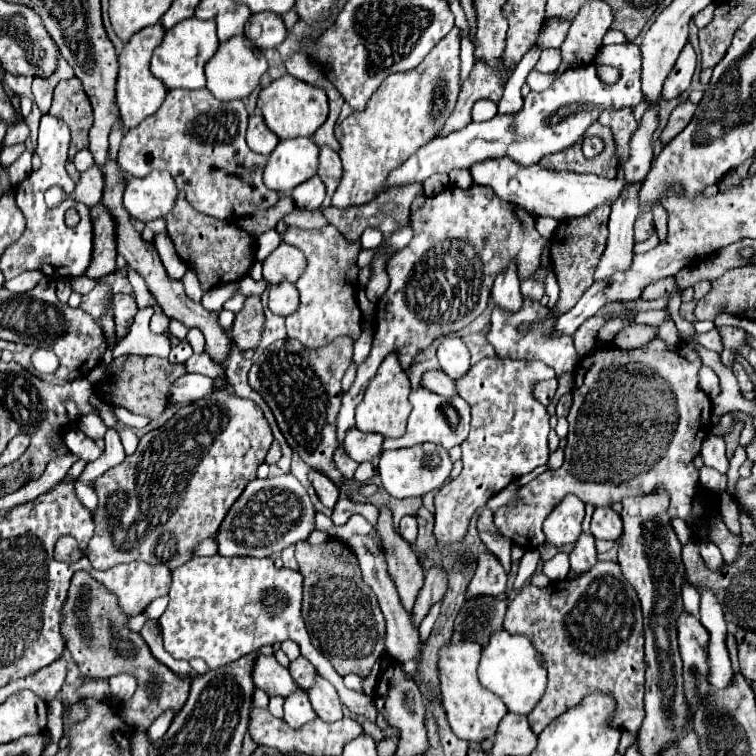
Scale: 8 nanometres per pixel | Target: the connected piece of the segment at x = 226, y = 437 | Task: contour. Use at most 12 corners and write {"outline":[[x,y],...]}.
{"outline":[[213,394],[95,480],[95,568],[175,570],[273,442]]}

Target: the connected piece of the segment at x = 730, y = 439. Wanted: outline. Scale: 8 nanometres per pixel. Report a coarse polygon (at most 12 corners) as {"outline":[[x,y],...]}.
{"outline":[[737,422],[731,434],[725,436],[727,458],[733,456],[743,422]]}

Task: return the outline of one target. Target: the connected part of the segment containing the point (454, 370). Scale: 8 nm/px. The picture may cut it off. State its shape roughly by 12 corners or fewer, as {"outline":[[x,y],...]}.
{"outline":[[445,338],[437,348],[441,370],[453,380],[471,366],[461,338]]}

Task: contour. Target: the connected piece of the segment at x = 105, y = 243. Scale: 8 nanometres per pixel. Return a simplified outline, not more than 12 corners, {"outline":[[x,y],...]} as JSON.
{"outline":[[101,202],[91,208],[93,262],[85,276],[117,272],[115,222]]}

